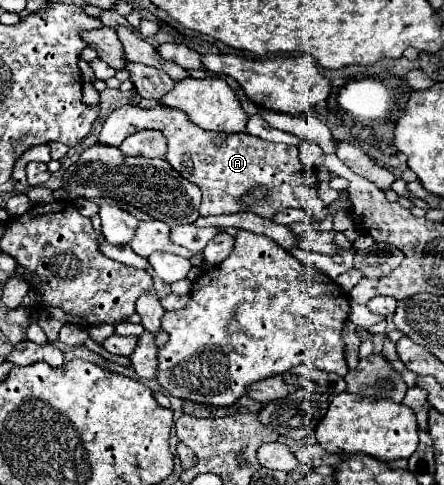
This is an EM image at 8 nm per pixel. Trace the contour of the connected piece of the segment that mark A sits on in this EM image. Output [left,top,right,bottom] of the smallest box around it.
[97,105,327,219]

